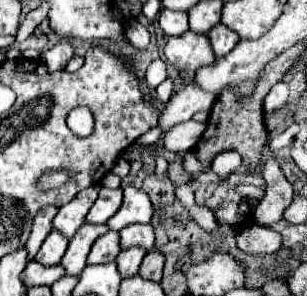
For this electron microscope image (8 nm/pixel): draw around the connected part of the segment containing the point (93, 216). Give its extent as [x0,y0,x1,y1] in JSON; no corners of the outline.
[87,188,121,224]

